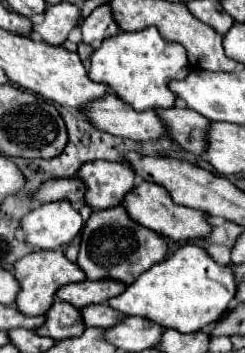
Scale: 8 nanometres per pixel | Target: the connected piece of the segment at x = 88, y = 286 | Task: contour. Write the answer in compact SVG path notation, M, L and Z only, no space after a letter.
M104 279L104 281L80 281L80 283L70 283L66 287L60 287L56 291L56 297L60 301L66 301L78 309L92 305L92 303L104 303L110 297L116 297L126 289L124 283L118 283L114 279Z

